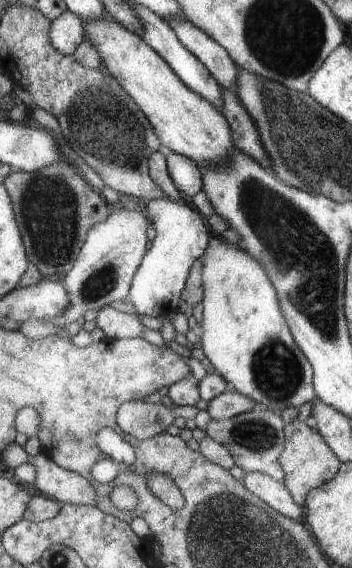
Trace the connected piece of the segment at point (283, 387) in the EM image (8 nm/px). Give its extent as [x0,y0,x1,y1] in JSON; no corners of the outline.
[199,233,317,414]

